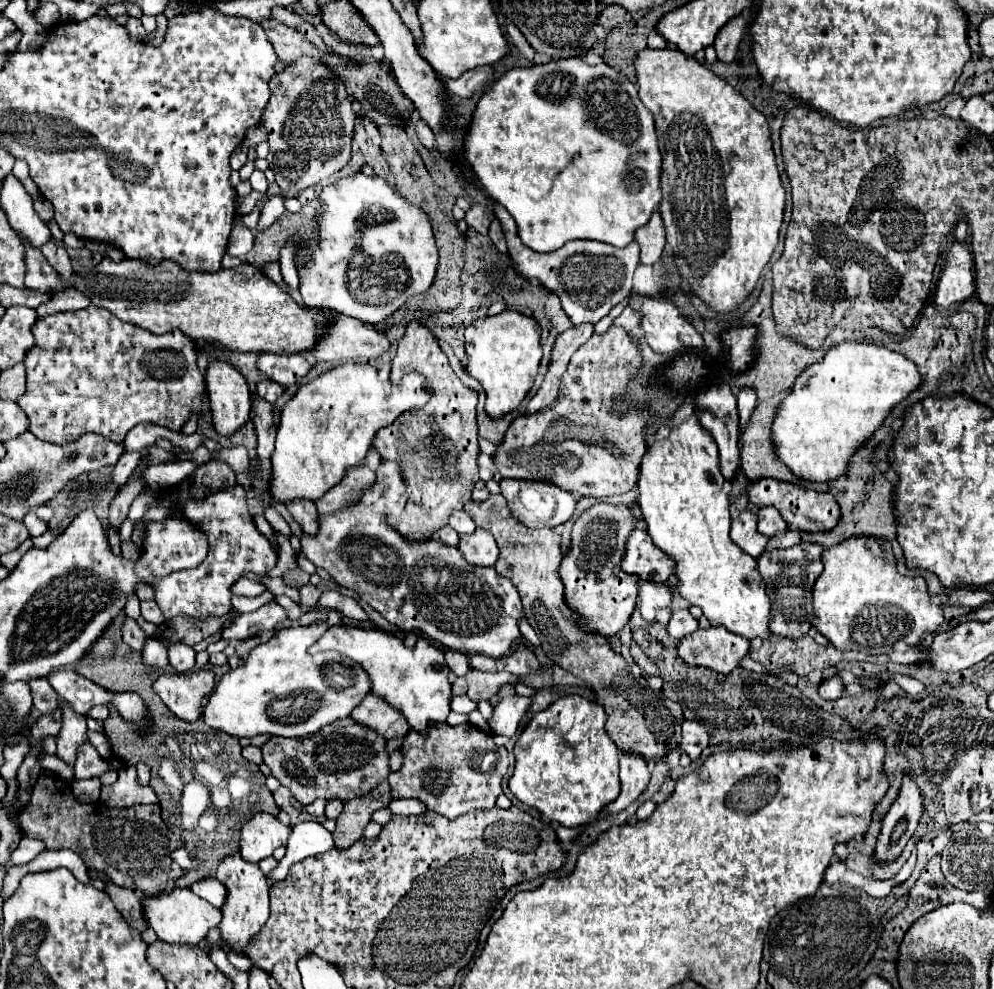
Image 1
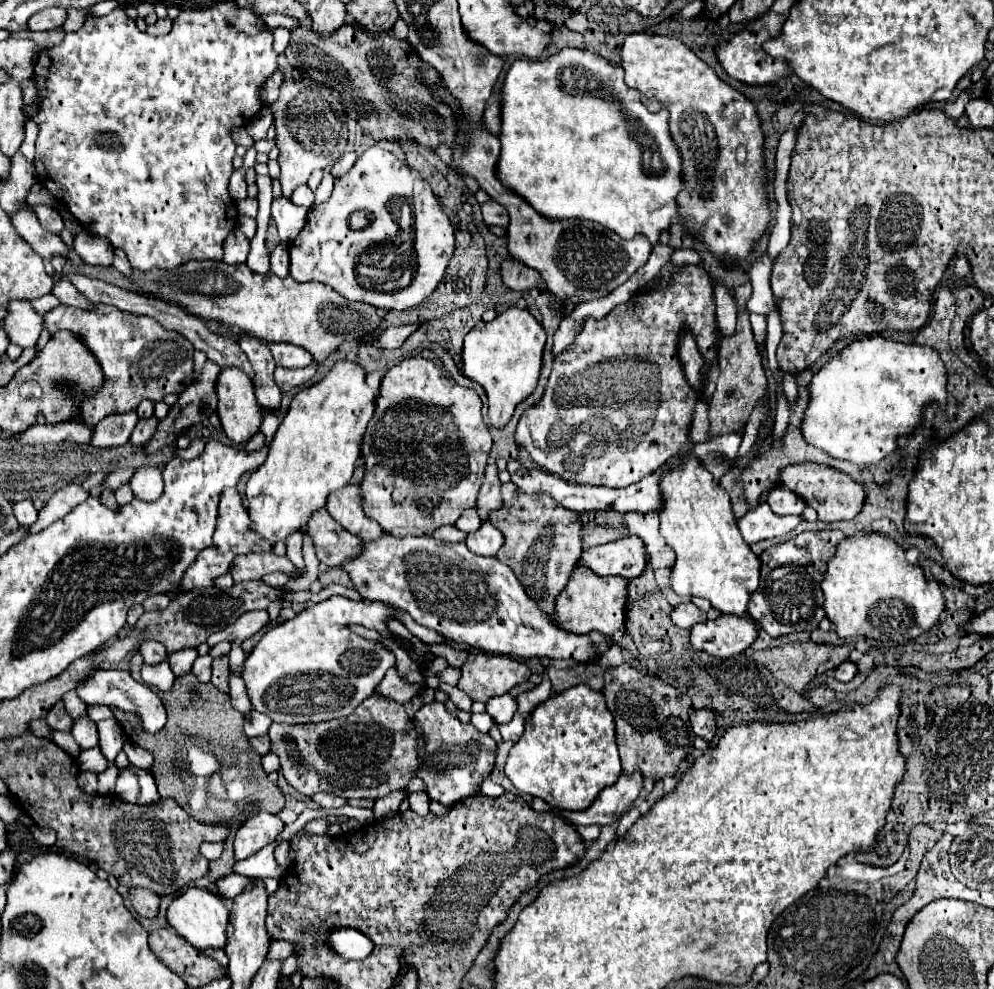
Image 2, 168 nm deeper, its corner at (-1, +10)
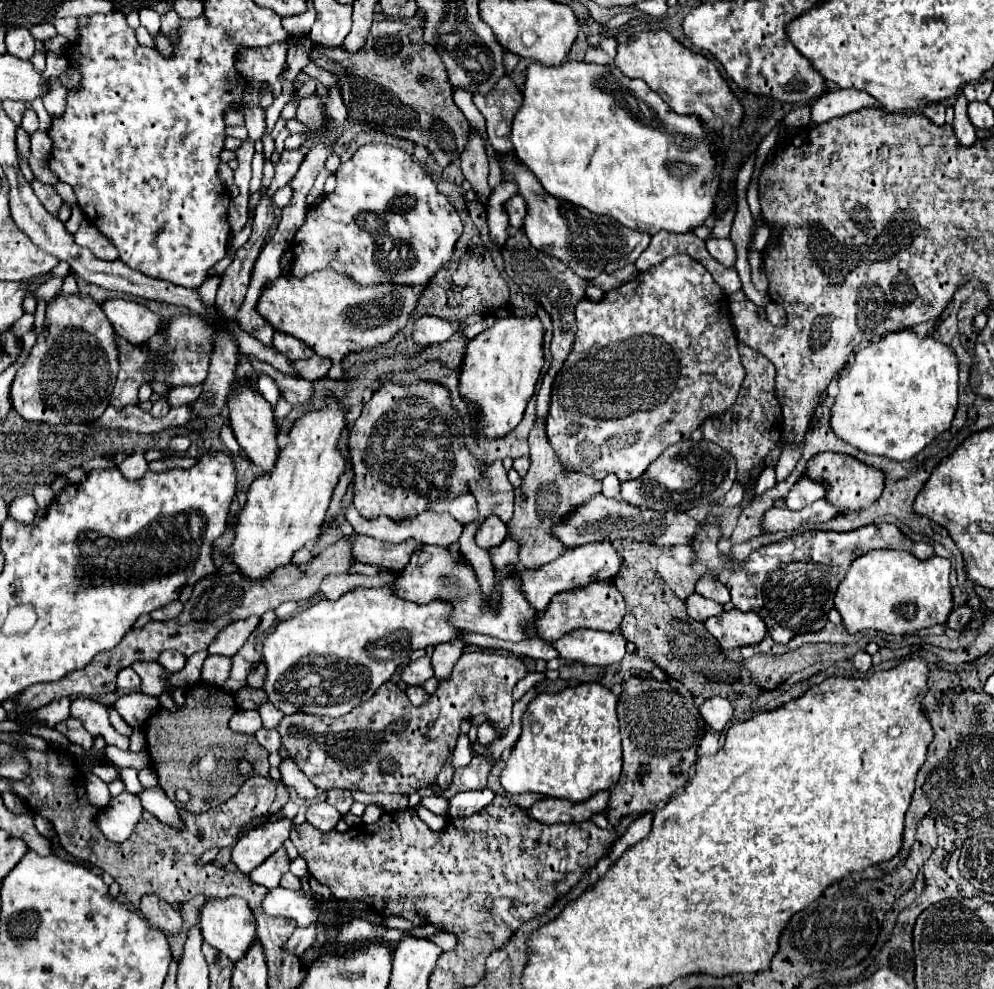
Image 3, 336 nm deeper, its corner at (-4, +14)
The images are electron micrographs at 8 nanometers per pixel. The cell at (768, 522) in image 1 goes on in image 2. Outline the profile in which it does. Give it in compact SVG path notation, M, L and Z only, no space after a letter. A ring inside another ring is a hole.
M778 486L774 488L770 494L768 494L768 500L766 500L772 508L772 512L776 512L778 516L788 516L788 514L794 514L794 516L800 516L802 510L806 508L804 500L800 496L796 496L794 492Z

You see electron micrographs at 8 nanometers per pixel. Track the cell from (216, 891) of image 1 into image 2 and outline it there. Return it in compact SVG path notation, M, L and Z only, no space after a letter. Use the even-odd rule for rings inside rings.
M228 874L228 876L222 876L220 880L216 880L216 894L220 898L226 898L230 900L232 896L240 894L246 886L246 876L240 876L240 874Z

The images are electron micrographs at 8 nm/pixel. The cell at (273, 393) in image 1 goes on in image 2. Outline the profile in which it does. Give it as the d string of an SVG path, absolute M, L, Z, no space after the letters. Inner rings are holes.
M310 364L308 368L300 368L300 370L288 370L288 368L276 368L274 370L274 380L278 384L278 388L282 392L290 392L294 388L300 388L302 384L306 384L312 376L314 376L316 368L314 364Z

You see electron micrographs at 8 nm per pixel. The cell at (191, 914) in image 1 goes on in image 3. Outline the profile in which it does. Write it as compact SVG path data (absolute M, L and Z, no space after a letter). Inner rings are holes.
M237 896L207 900L205 906L201 908L199 926L201 926L205 942L211 944L213 948L221 950L223 954L227 954L233 962L241 960L247 954L247 948L251 948L251 944L257 940L253 912L251 912L251 908L247 908L247 902L243 898L237 898Z

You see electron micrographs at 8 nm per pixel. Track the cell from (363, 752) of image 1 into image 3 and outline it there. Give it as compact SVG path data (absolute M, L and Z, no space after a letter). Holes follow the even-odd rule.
M467 652L459 658L449 678L439 680L439 688L429 696L427 704L413 706L403 690L397 684L387 682L367 704L359 704L347 716L327 718L327 716L307 716L303 712L285 716L277 730L281 734L281 742L287 754L295 760L295 764L307 774L307 778L321 790L345 788L345 790L361 790L361 792L399 792L413 794L421 788L427 788L439 776L443 764L449 760L451 752L457 744L459 726L463 720L485 714L487 722L495 726L495 730L503 736L511 726L511 708L513 708L513 686L517 680L527 676L527 668L521 660L505 658L497 654L485 652Z

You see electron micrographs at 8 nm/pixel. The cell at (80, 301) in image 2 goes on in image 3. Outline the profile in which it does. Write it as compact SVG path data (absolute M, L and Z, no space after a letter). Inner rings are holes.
M107 300L103 312L111 320L115 332L129 344L145 344L161 326L159 314L129 300Z

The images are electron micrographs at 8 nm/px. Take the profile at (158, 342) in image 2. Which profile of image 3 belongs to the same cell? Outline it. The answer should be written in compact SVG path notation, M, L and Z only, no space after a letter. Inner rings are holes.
M197 314L173 318L165 328L167 328L165 336L155 334L147 342L147 348L131 346L127 340L119 338L121 370L119 370L119 382L111 394L111 406L115 406L117 410L125 408L127 404L137 404L137 390L143 382L163 382L183 386L183 384L201 384L207 378L209 358L215 342L215 328L203 322L203 318Z

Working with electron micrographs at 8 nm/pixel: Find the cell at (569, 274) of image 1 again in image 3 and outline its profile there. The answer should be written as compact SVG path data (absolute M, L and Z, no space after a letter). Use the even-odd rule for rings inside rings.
M499 156L503 178L515 180L519 184L519 194L527 200L527 216L525 216L525 234L529 242L551 256L557 256L563 260L563 264L571 266L577 276L583 280L593 280L601 272L613 272L625 264L635 262L641 252L649 246L651 236L647 232L635 232L617 220L611 220L609 216L599 216L589 212L587 208L567 204L565 200L559 200L547 192L543 192L543 186L539 180L535 180L535 174L529 172L525 166L517 164L513 160L515 156Z

